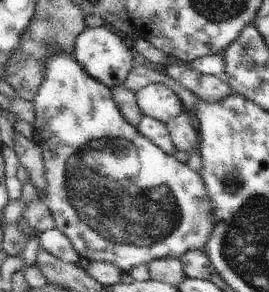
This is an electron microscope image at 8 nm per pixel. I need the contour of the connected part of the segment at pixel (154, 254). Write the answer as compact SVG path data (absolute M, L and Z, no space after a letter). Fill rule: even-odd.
M56 51L56 53L52 53L48 57L48 61L44 61L44 81L42 81L38 93L36 93L32 101L36 113L34 124L34 127L36 127L36 137L32 137L32 141L42 149L46 169L46 197L43 201L52 213L55 228L70 239L72 247L76 249L76 253L81 258L96 261L96 263L112 263L112 265L118 265L123 273L129 273L130 269L134 269L138 265L147 265L150 261L164 259L164 257L178 259L184 253L188 253L188 251L206 247L211 231L214 229L214 209L212 209L210 197L206 194L202 175L196 173L194 169L190 169L187 163L181 163L173 155L164 153L160 147L156 147L146 137L142 137L138 133L136 126L127 123L113 101L111 89L100 83L100 81L96 81L96 79L90 77L82 69L82 65L78 61L75 61L73 53Z

